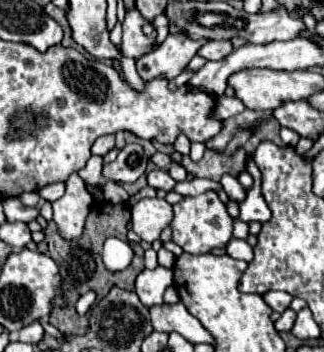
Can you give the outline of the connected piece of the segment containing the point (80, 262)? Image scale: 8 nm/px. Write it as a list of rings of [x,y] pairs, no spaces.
[[[95,201],[93,209],[89,211],[89,217],[85,221],[81,237],[77,237],[73,241],[63,239],[53,221],[45,229],[45,241],[39,243],[39,251],[49,255],[51,259],[55,259],[61,265],[61,275],[63,275],[63,291],[57,297],[55,307],[51,311],[51,317],[49,317],[49,323],[53,327],[57,327],[61,333],[65,333],[65,335],[85,335],[87,333],[89,317],[79,317],[77,311],[75,311],[75,303],[77,303],[77,299],[83,293],[97,291],[99,297],[105,297],[111,287],[121,287],[121,289],[127,289],[127,291],[135,289],[135,279],[145,269],[145,265],[143,265],[143,249],[141,249],[139,243],[131,243],[131,247],[135,251],[135,257],[133,257],[131,265],[123,273],[109,273],[105,269],[103,261],[101,261],[101,251],[103,251],[105,239],[117,237],[117,239],[127,241],[127,221],[129,221],[129,217],[131,217],[131,209],[129,209],[127,203],[113,205],[109,201]]]

